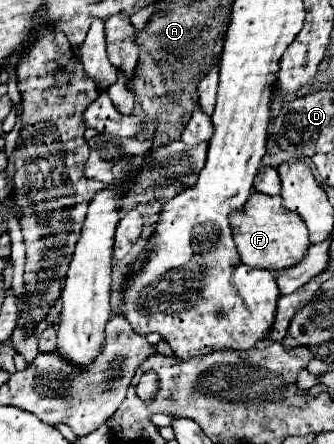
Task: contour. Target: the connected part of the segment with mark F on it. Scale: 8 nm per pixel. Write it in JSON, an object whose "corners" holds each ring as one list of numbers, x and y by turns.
{"corners":[[252,191,242,211,230,213,228,219,232,225,232,233,234,233,234,241,240,257,246,265,252,265,252,267,264,267,272,271,292,267,292,263,298,263,304,257,304,251,310,245,308,229,304,221,294,211,284,209,280,197,270,197,270,195]]}

